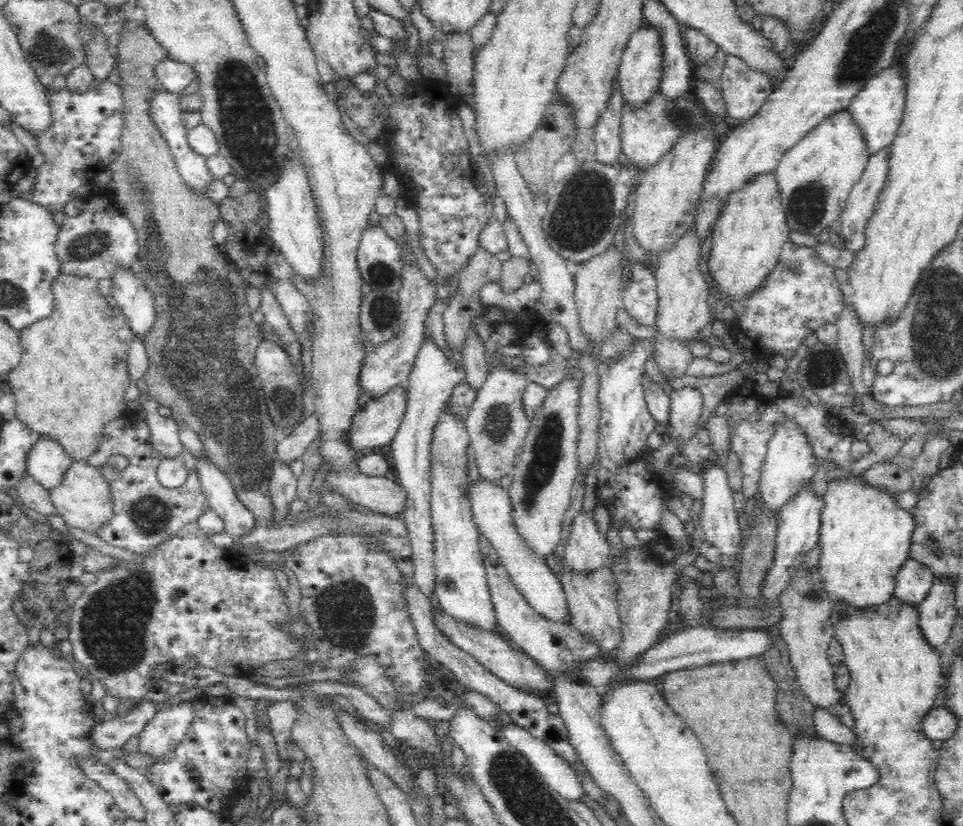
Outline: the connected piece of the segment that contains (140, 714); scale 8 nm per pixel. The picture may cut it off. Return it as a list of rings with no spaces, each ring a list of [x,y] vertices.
[[[154,701],[144,702],[140,708],[131,708],[126,714],[98,723],[89,733],[92,752],[102,752],[103,756],[122,748],[132,736],[136,736],[147,720],[154,715]]]

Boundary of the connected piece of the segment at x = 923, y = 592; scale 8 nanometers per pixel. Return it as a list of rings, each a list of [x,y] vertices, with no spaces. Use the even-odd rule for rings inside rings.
[[[907,559],[896,573],[894,599],[896,602],[916,608],[927,600],[935,578],[930,570],[916,560]]]

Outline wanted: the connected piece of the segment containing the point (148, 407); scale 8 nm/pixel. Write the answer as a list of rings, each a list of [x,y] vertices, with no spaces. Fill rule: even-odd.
[[[142,390],[145,402],[142,404],[147,421],[152,429],[153,445],[158,450],[167,454],[181,452],[182,442],[177,433],[176,420],[171,417],[162,416],[158,407],[160,404],[154,402],[149,396],[148,390]]]

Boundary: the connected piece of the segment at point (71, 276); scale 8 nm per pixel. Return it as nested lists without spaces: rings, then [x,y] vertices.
[[[64,269],[50,282],[52,310],[50,314],[17,329],[22,345],[18,366],[6,376],[15,394],[17,417],[28,423],[39,434],[47,432],[64,445],[73,459],[83,459],[90,452],[92,442],[100,428],[114,416],[118,416],[125,403],[123,395],[128,385],[126,379],[127,344],[116,334],[112,316],[113,308],[100,290],[99,278],[91,274],[66,272]]]

